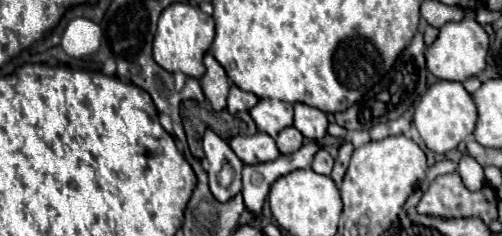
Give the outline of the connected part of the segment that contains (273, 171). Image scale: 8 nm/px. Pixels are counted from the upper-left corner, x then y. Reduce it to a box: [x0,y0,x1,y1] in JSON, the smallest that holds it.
[242,143,322,213]

